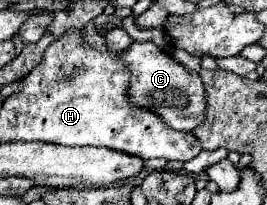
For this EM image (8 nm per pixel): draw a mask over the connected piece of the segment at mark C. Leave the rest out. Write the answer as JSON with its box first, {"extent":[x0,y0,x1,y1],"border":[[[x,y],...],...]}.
{"extent":[122,43,208,133],"border":[[[132,43],[130,49],[122,51],[122,61],[132,71],[130,97],[134,105],[152,109],[172,129],[178,129],[178,131],[190,133],[204,123],[208,103],[206,103],[206,91],[198,73],[184,69],[184,65],[180,65],[172,55],[168,55],[154,43]]]}

